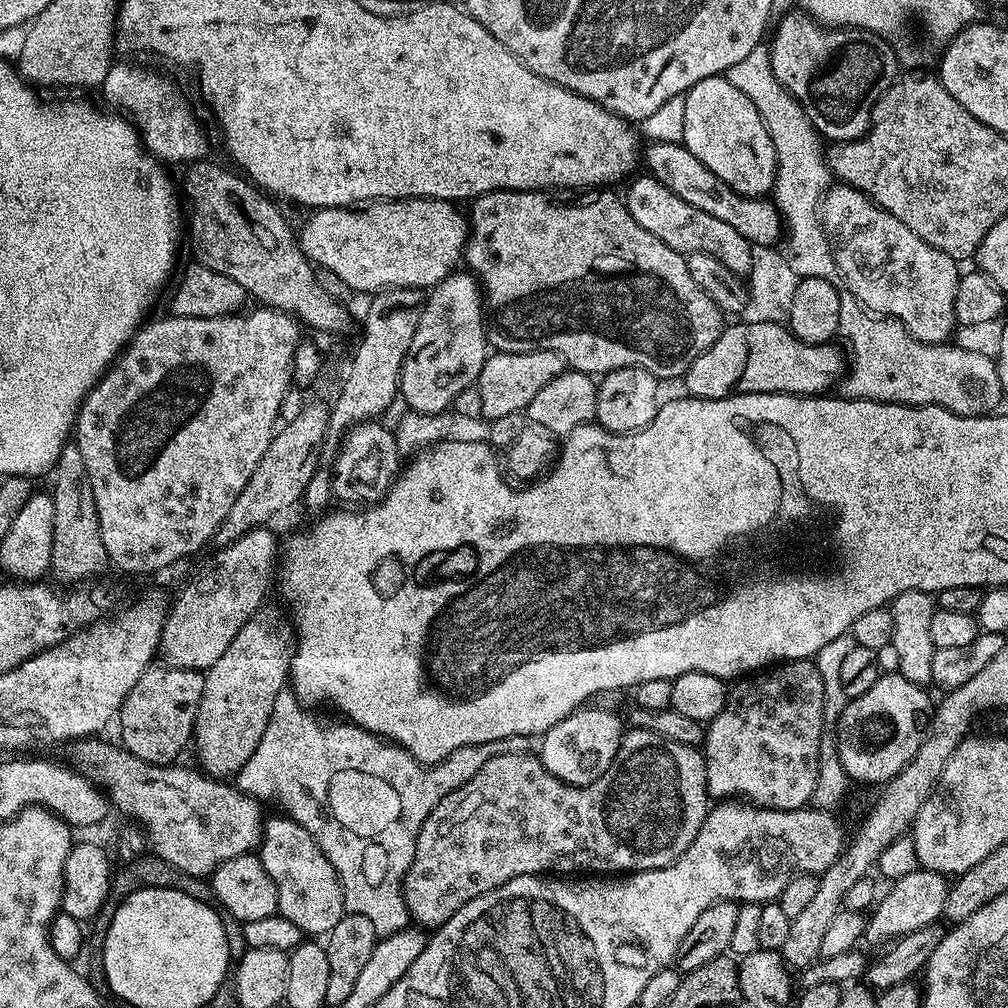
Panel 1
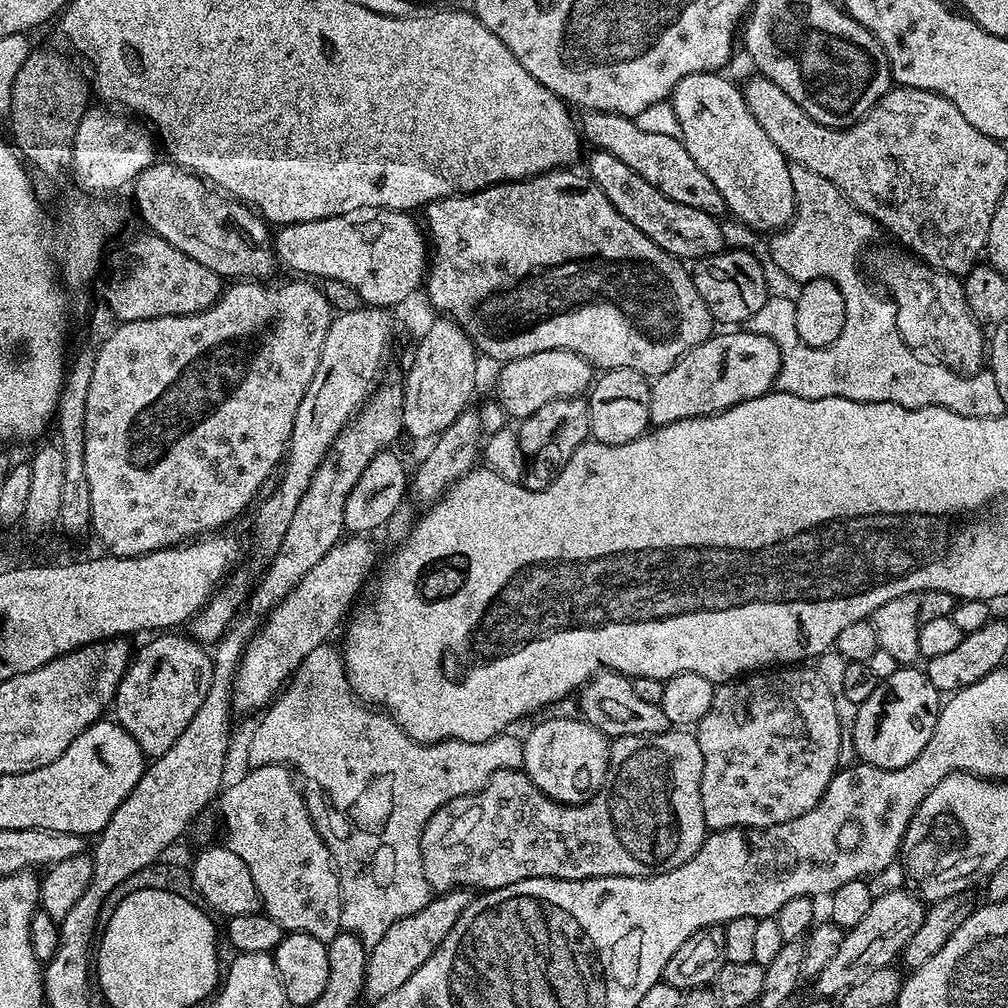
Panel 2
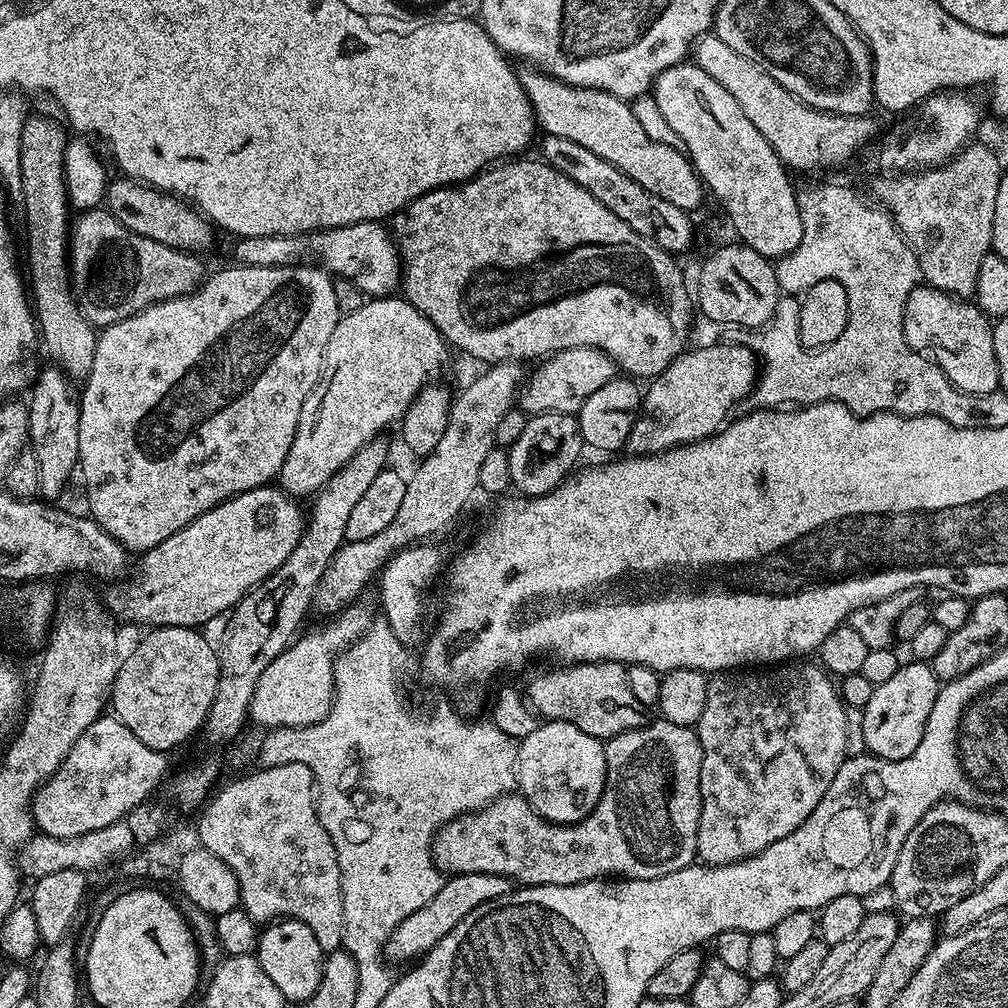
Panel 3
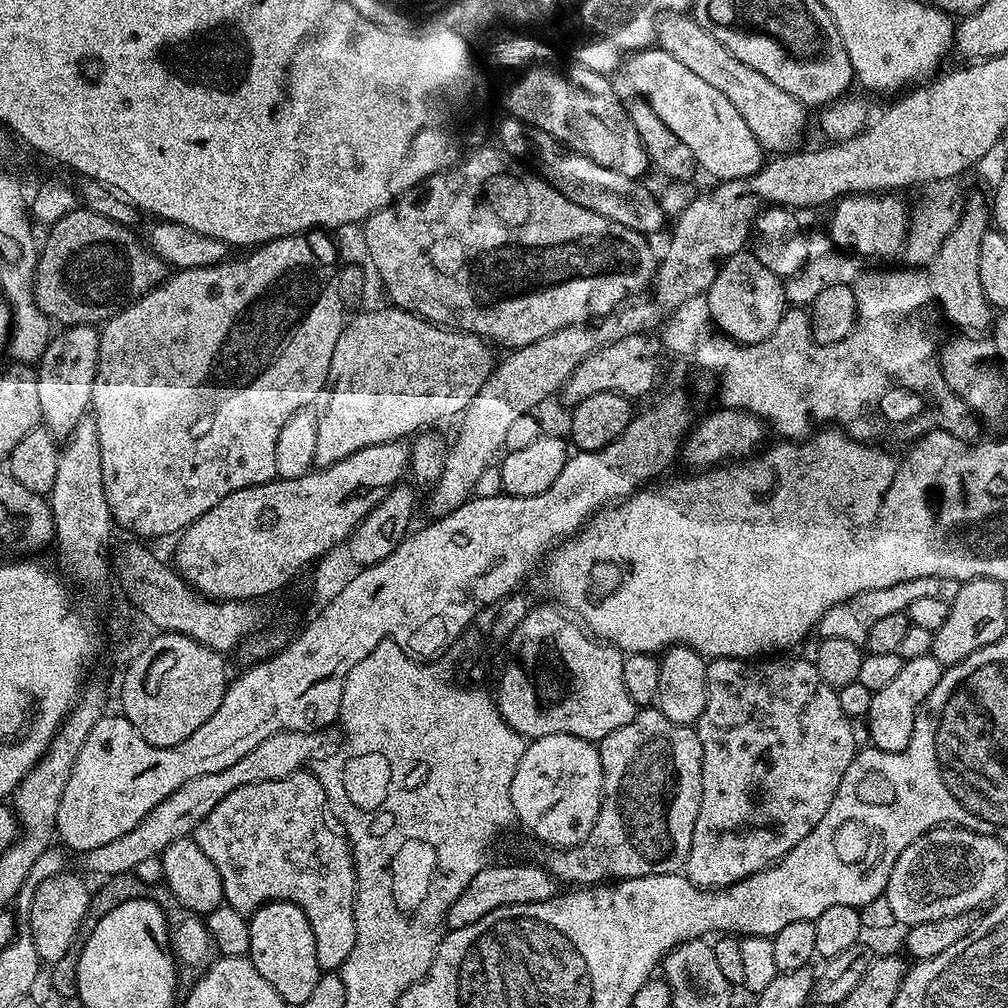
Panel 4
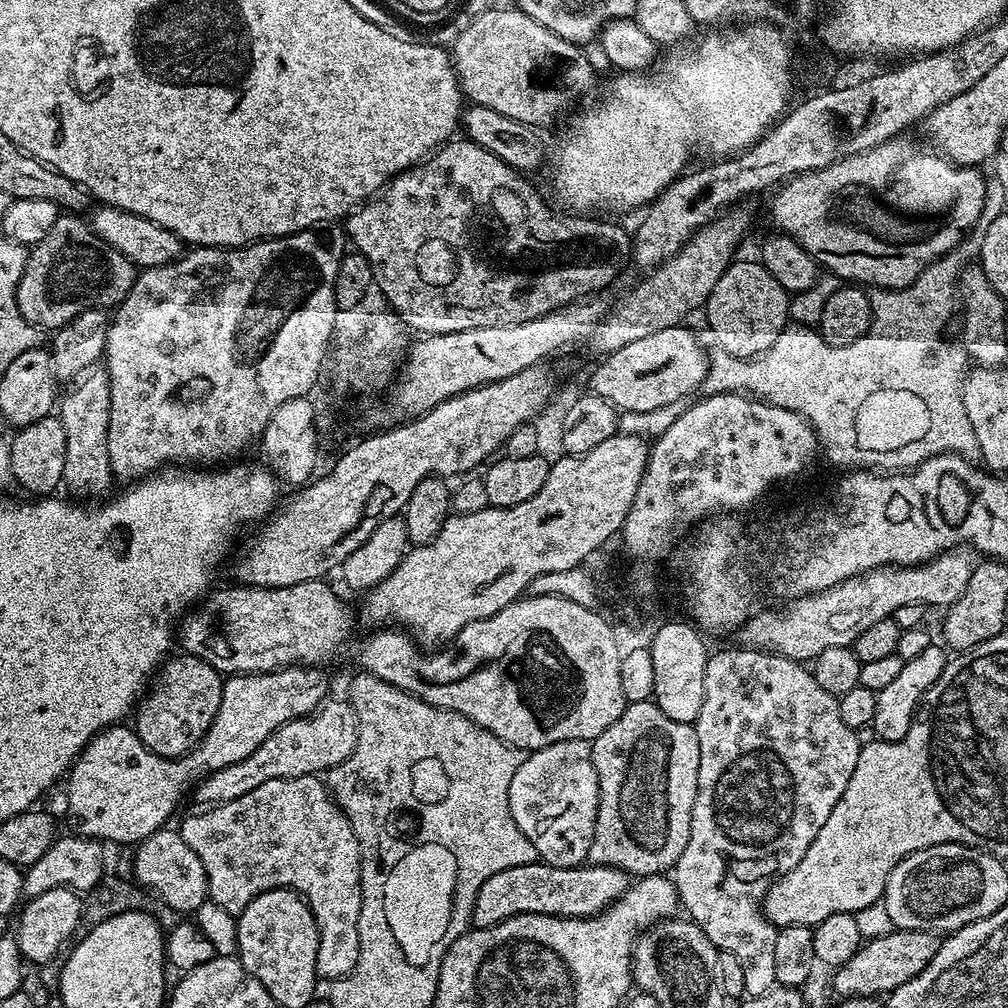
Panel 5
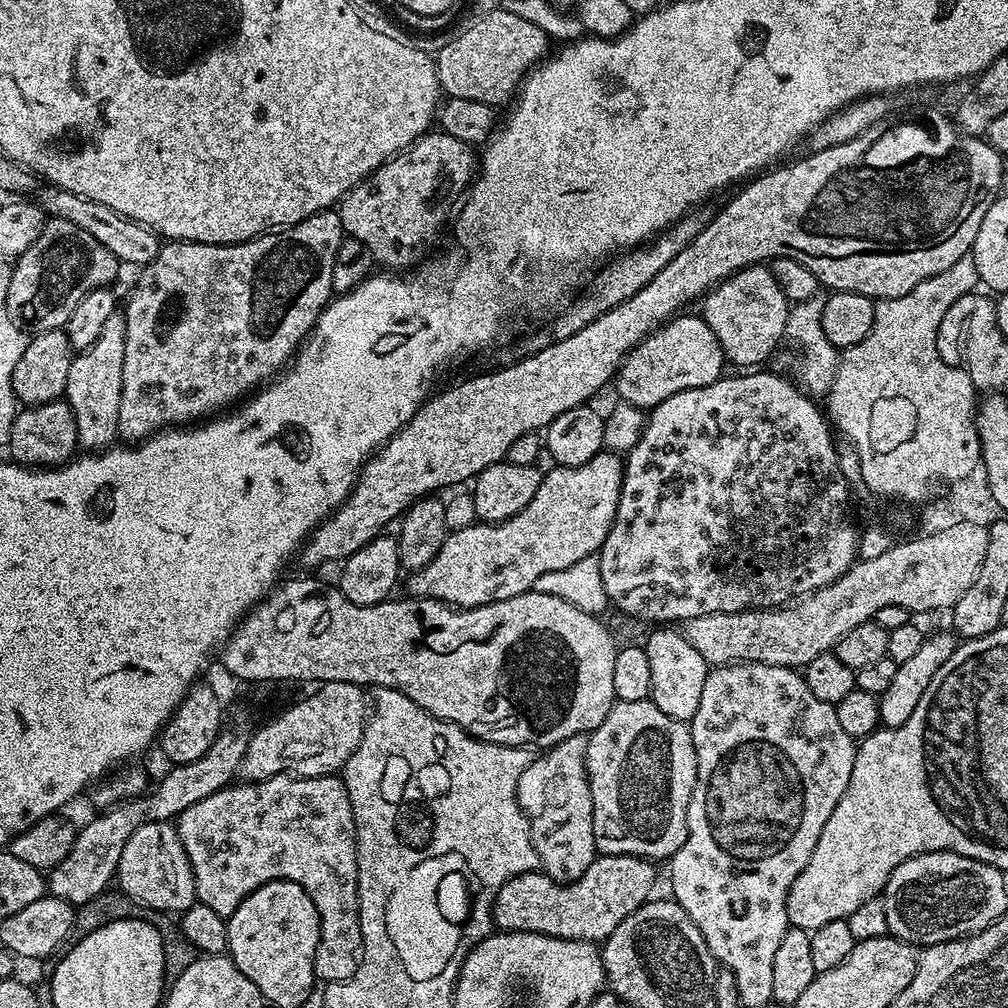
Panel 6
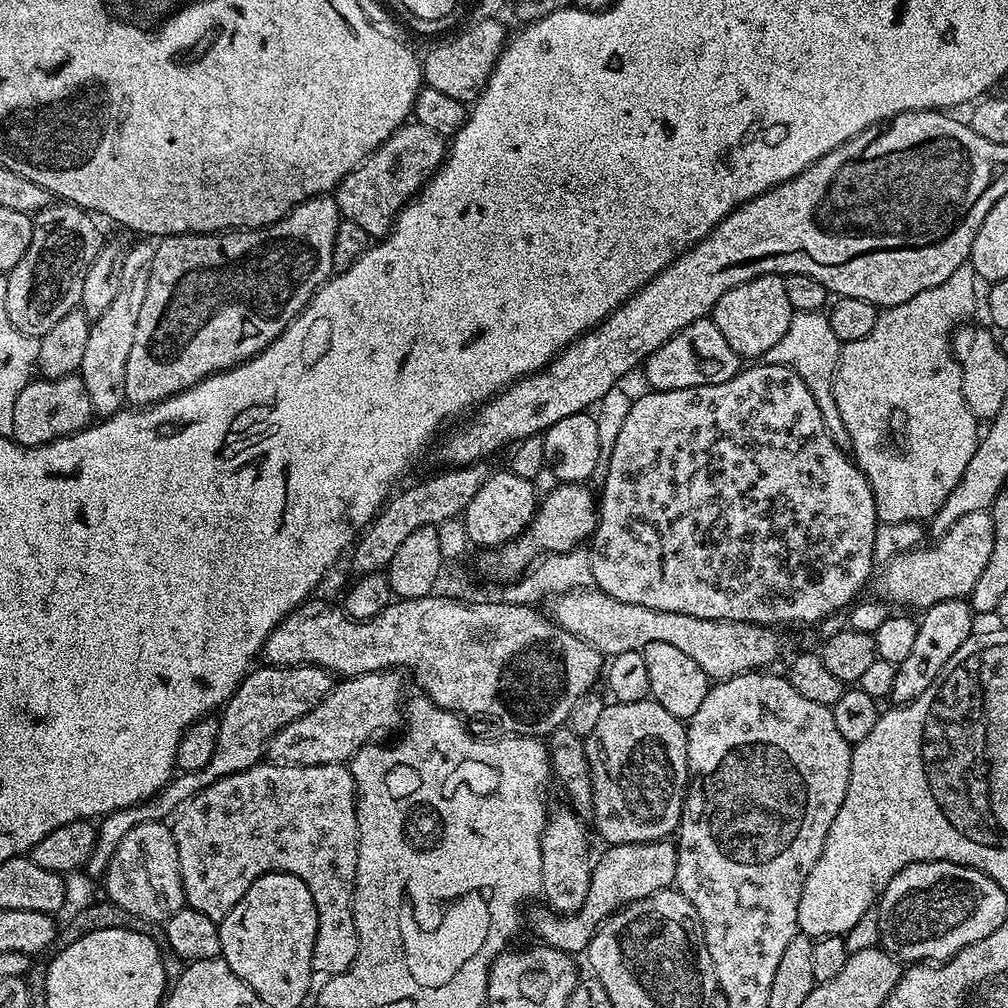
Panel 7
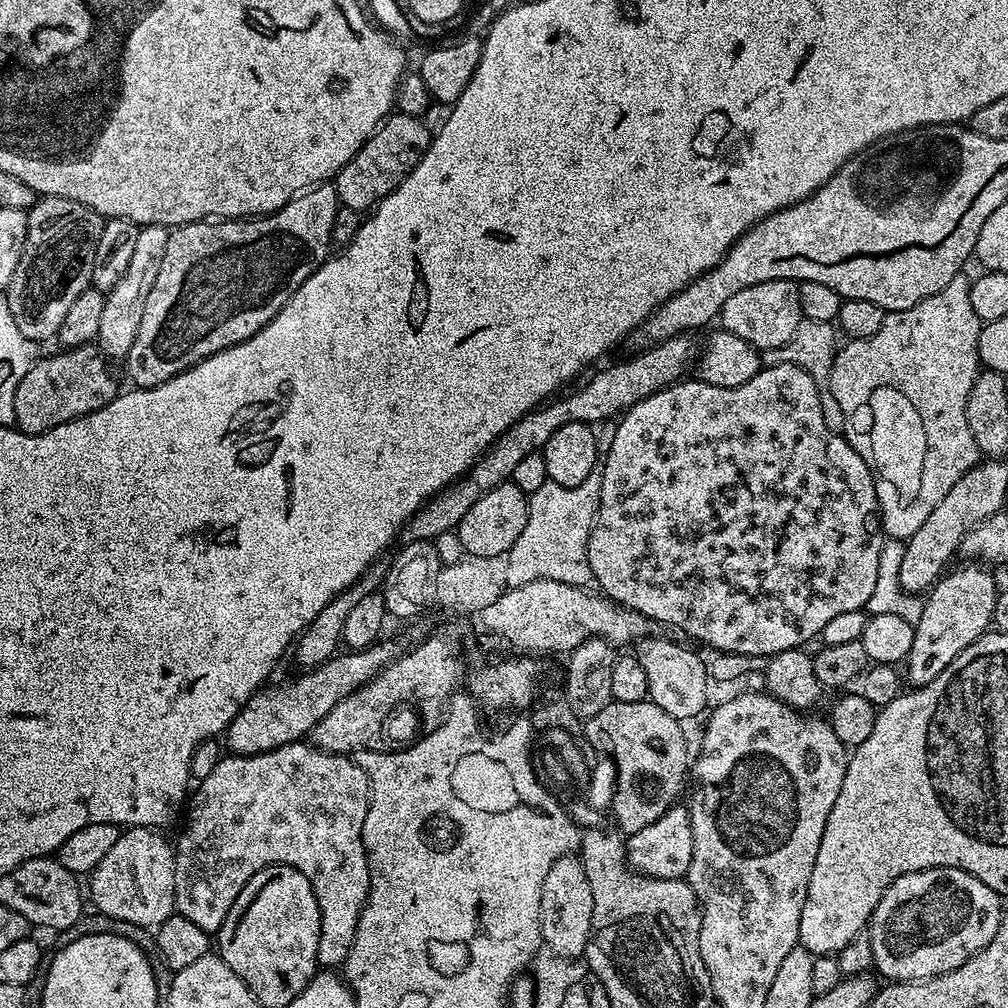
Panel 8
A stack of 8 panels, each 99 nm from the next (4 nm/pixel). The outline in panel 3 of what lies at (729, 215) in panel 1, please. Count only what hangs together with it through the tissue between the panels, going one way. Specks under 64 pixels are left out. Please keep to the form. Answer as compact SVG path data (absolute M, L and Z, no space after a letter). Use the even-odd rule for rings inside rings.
M528 71L532 72L519 73L520 85L526 90L537 125L547 135L570 138L570 142L586 146L586 150L598 154L598 158L610 162L610 166L618 166L622 174L634 178L638 186L650 190L650 194L658 194L658 198L670 202L670 206L678 206L683 212L695 213L695 208L706 197L696 167L683 151L663 142L654 142L642 130L629 101L619 100L614 94L602 90L575 88L573 84L555 80L546 72Z

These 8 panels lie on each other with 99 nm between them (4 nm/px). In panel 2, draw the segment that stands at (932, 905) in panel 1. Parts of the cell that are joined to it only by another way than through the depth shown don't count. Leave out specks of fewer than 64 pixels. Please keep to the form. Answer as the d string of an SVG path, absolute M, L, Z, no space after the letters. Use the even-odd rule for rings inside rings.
M903 888L875 897L869 913L858 922L856 927L845 931L842 944L838 946L833 961L814 978L815 992L813 993L817 997L837 997L854 983L860 982L866 974L889 967L895 961L893 960L895 956L897 959L906 942L921 926L926 911L925 903L919 897L915 895L912 897L907 892L908 890Z

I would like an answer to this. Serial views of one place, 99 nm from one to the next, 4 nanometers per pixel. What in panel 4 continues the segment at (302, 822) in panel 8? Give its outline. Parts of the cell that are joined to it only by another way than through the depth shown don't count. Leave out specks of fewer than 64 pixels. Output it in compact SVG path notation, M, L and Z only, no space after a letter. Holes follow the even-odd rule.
M301 770L281 780L254 782L234 790L234 794L226 794L198 822L194 833L196 845L214 862L222 878L224 903L238 910L238 914L249 917L273 900L290 902L306 914L306 922L314 930L321 973L337 971L344 965L350 950L354 950L356 933L352 850L327 819L319 775Z

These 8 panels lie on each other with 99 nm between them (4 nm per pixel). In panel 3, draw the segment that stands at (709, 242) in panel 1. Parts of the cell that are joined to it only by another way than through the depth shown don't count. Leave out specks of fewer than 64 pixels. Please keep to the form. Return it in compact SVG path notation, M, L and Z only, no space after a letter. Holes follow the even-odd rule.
M545 135L543 139L539 141L539 155L544 163L567 174L578 186L590 190L590 194L594 194L594 198L598 198L606 210L614 210L614 214L618 214L618 218L622 218L630 230L642 234L642 238L657 244L663 252L669 254L684 252L691 246L693 217L689 213L683 212L678 206L670 206L670 202L658 198L658 194L650 194L650 190L638 186L634 178L622 174L618 166L610 166L610 162L598 158L598 154L586 150L586 146L570 142L570 138Z

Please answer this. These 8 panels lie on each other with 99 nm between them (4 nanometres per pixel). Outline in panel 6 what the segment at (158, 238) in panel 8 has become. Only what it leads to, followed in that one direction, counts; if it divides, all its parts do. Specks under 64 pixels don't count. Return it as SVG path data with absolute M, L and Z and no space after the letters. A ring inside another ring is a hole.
M123 311L110 314L102 334L89 348L72 357L64 396L74 410L78 426L78 445L84 450L111 448L118 440L118 410L122 406L122 362L126 358L126 318Z

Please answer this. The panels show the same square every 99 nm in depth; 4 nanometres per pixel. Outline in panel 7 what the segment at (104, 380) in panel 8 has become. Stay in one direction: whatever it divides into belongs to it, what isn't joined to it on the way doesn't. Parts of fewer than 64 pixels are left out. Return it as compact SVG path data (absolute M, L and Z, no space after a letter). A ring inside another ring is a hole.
M79 374L54 378L53 380L33 378L28 381L22 394L18 394L18 402L14 402L14 430L11 437L24 448L42 446L63 436L73 436L76 432L81 432L82 429L93 423L93 420L94 413L90 406L90 394L86 394L86 386Z

